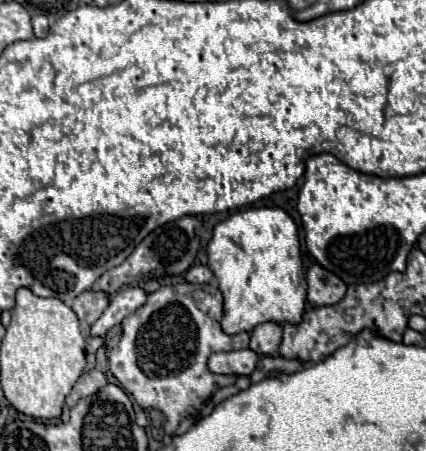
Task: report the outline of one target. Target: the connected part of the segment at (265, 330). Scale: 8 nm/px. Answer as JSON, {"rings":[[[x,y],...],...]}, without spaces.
{"rings":[[[262,323],[250,333],[250,349],[260,357],[278,357],[278,345],[282,343],[282,327],[278,323]]]}

